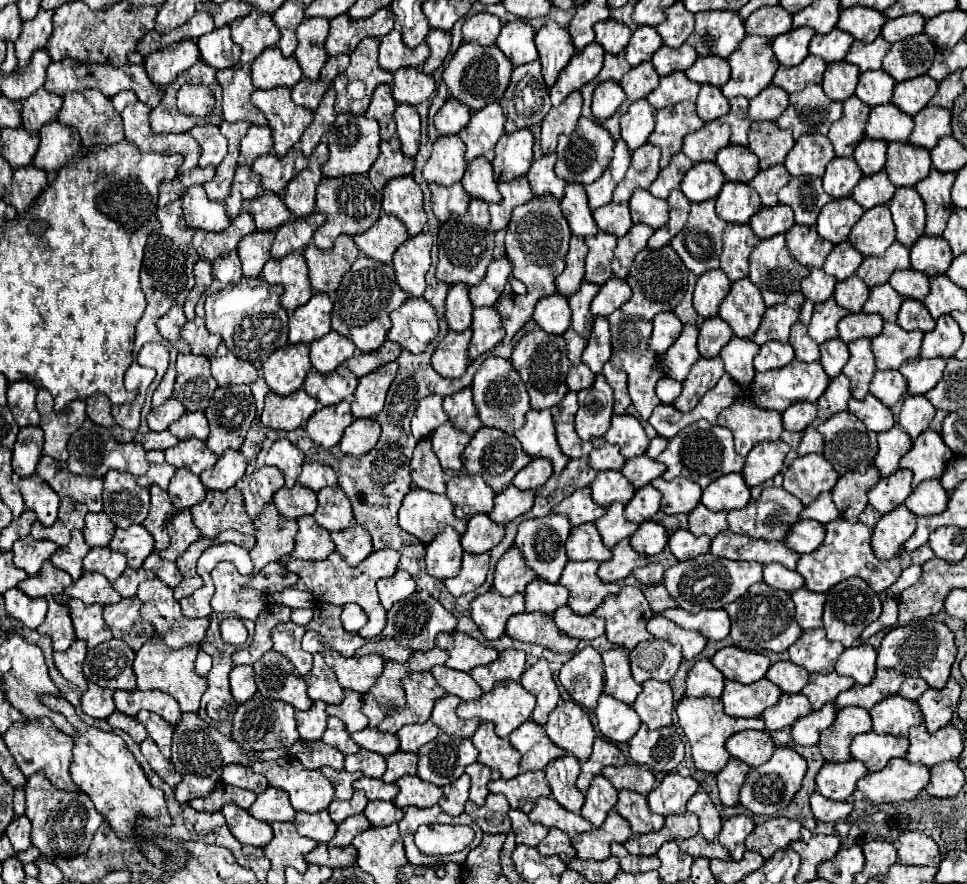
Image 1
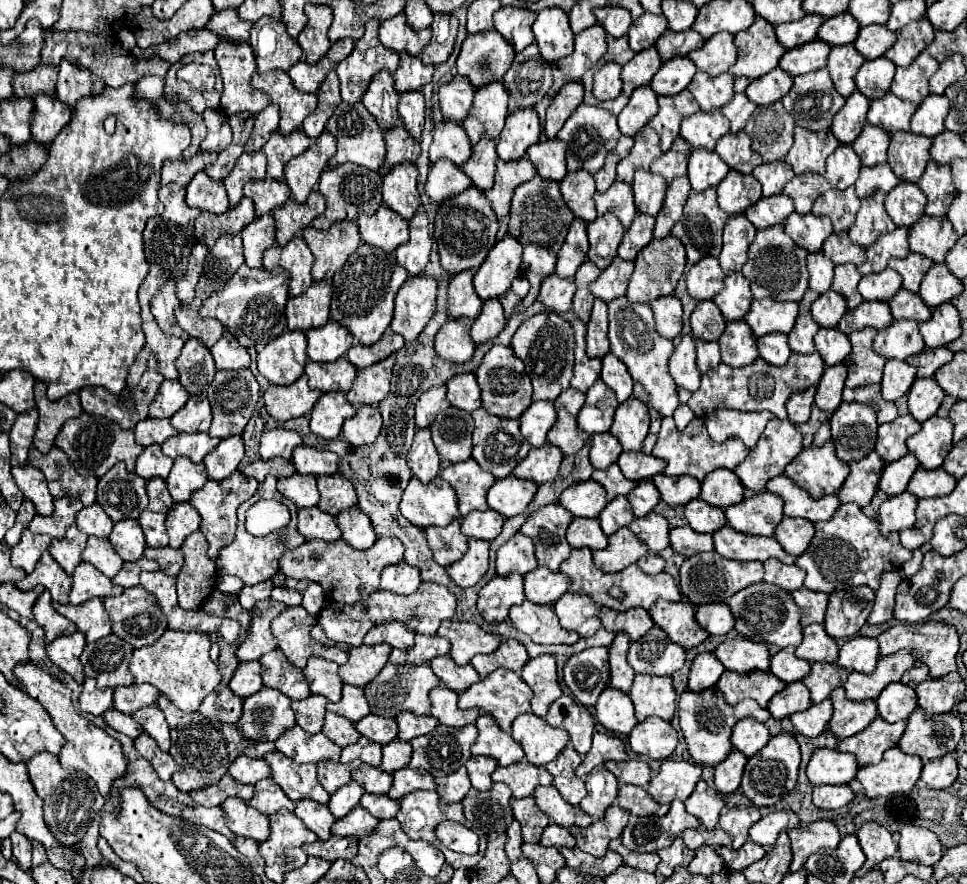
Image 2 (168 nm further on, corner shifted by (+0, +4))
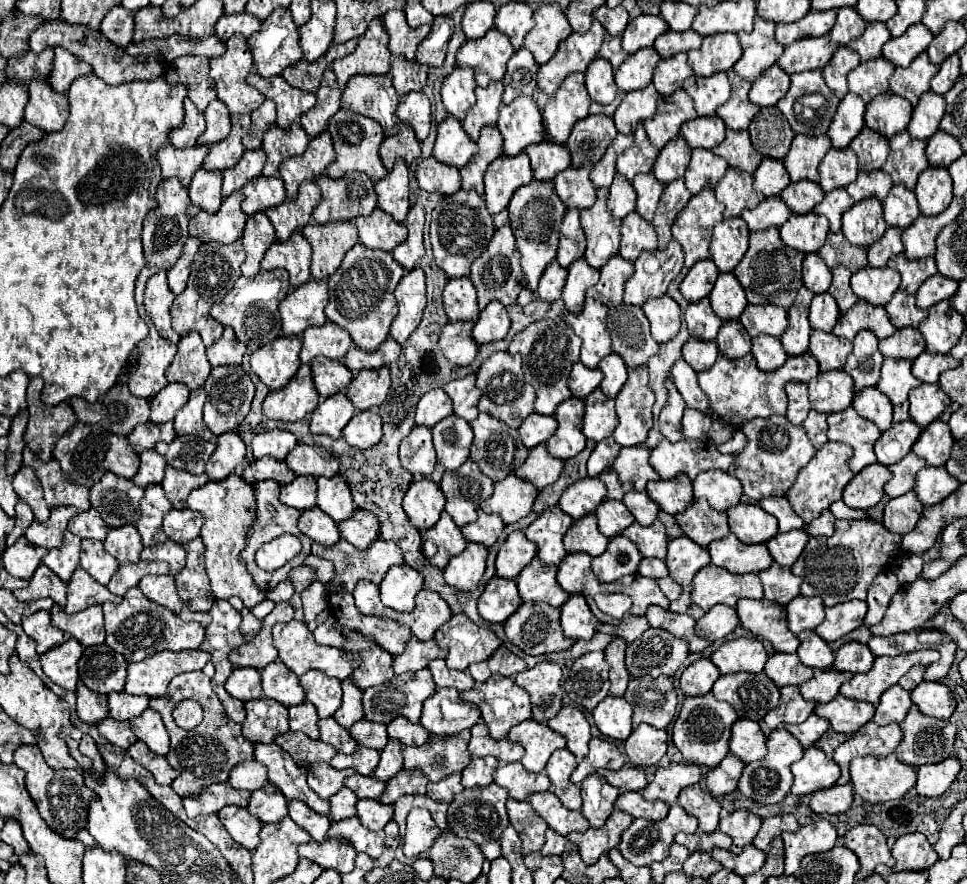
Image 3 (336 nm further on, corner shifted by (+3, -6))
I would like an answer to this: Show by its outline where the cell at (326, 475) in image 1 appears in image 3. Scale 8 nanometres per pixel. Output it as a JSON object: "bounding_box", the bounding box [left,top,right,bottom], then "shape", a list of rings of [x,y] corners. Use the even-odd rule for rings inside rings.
{"bounding_box":[285,445,339,477],"shape":[[[297,445],[285,457],[285,463],[295,475],[303,477],[333,477],[339,471],[339,459],[335,455],[311,445]]]}

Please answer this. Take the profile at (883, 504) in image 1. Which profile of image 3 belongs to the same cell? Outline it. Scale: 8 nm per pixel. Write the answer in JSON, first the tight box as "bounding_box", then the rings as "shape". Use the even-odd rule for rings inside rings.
{"bounding_box":[885,453,925,497],"shape":[[[909,453],[901,463],[895,463],[889,467],[891,479],[885,485],[885,493],[889,497],[901,497],[913,489],[915,475],[919,469],[925,467],[925,461],[921,461],[915,453]]]}

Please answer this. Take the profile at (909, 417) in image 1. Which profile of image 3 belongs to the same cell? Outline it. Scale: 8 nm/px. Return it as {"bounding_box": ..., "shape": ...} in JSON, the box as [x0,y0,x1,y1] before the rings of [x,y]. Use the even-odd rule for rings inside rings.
{"bounding_box":[909,383,951,429],"shape":[[[923,383],[911,391],[909,403],[911,403],[911,407],[909,407],[911,419],[921,429],[925,429],[931,421],[935,421],[951,405],[951,399],[941,391],[941,387],[937,383],[933,383],[933,385]]]}

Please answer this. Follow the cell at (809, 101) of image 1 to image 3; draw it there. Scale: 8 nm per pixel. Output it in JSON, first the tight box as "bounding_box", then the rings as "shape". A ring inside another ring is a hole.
{"bounding_box":[777,69,839,135],"shape":[[[819,69],[791,75],[791,87],[789,87],[787,95],[783,99],[779,99],[779,103],[777,103],[779,111],[787,117],[793,133],[803,133],[803,135],[825,135],[831,125],[831,119],[837,111],[837,105],[839,105],[839,99],[825,85]]]}

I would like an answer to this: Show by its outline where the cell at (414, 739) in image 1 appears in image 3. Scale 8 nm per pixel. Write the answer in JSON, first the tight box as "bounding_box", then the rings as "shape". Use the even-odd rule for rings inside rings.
{"bounding_box":[387,717,429,745],"shape":[[[397,717],[395,721],[391,721],[387,725],[387,731],[389,739],[397,739],[403,745],[423,745],[429,739],[429,733],[421,725],[415,725],[405,717]]]}

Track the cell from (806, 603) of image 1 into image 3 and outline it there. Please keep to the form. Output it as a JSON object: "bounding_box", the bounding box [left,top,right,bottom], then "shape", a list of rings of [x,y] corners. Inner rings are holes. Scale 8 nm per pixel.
{"bounding_box":[787,597,825,635],"shape":[[[795,597],[787,607],[789,629],[799,635],[801,631],[813,631],[825,617],[821,597]]]}

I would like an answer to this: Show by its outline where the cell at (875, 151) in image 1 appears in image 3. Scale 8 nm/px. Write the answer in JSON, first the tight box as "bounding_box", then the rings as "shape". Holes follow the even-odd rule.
{"bounding_box":[849,127,889,171],"shape":[[[865,127],[857,139],[851,141],[849,145],[857,157],[859,157],[859,169],[861,171],[875,171],[881,169],[881,165],[885,163],[887,155],[889,155],[889,139],[881,137],[879,133],[871,131],[869,127]]]}

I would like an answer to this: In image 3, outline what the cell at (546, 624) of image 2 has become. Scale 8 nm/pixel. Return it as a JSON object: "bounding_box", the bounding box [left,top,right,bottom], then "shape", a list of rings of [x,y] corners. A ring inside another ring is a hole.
{"bounding_box":[505,603,575,655],"shape":[[[523,603],[505,621],[507,639],[529,655],[555,653],[569,649],[575,641],[563,637],[559,609],[547,603]]]}

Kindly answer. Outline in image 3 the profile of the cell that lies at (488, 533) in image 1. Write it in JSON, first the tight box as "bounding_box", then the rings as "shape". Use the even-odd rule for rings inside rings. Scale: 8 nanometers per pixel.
{"bounding_box":[461,509,505,549],"shape":[[[479,509],[477,521],[461,527],[461,533],[469,543],[479,543],[479,545],[485,545],[489,549],[499,539],[503,527],[505,525],[503,525],[499,515],[485,513],[483,509]]]}

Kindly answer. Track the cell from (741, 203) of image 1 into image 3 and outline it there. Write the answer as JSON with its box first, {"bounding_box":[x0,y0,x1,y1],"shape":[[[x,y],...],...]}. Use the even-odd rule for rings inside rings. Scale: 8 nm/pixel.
{"bounding_box":[715,169,763,219],"shape":[[[727,169],[725,177],[717,183],[715,193],[717,201],[725,205],[725,219],[733,219],[743,209],[753,209],[763,201],[763,195],[753,187],[753,175],[737,173],[737,169]]]}

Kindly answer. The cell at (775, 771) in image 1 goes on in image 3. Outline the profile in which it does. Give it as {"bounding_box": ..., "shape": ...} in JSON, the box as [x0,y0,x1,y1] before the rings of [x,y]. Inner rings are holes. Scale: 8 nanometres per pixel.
{"bounding_box":[739,727,805,805],"shape":[[[783,727],[781,729],[775,729],[769,739],[767,739],[767,755],[759,761],[753,761],[753,763],[747,763],[745,769],[743,769],[743,775],[739,779],[739,791],[759,803],[759,805],[773,805],[773,803],[781,803],[785,799],[785,795],[789,793],[791,789],[791,783],[793,783],[793,777],[791,777],[791,763],[793,761],[799,761],[803,757],[805,749],[803,745],[791,735],[787,733]]]}

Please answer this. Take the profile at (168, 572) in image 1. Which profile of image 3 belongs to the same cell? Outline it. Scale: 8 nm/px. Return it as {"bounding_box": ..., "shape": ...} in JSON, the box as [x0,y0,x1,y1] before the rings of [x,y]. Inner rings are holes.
{"bounding_box":[141,541,185,575],"shape":[[[167,541],[157,547],[145,547],[141,551],[141,559],[143,561],[165,561],[169,563],[169,575],[175,575],[185,565],[185,547]]]}

